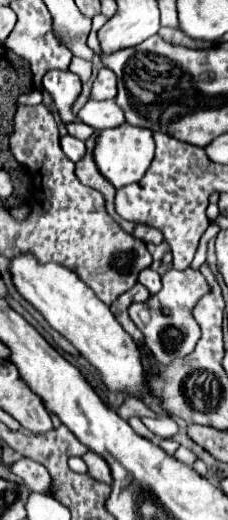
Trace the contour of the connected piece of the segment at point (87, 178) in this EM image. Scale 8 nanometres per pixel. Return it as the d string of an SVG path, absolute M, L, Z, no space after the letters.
M95 134L85 142L85 146L87 146L87 154L85 154L85 158L83 158L81 162L75 164L75 174L77 174L77 178L79 178L85 186L91 186L91 188L99 190L99 192L105 196L105 206L107 206L109 216L115 218L115 220L121 224L123 218L119 218L114 207L116 189L113 184L109 184L109 180L95 168L95 160L93 160Z

